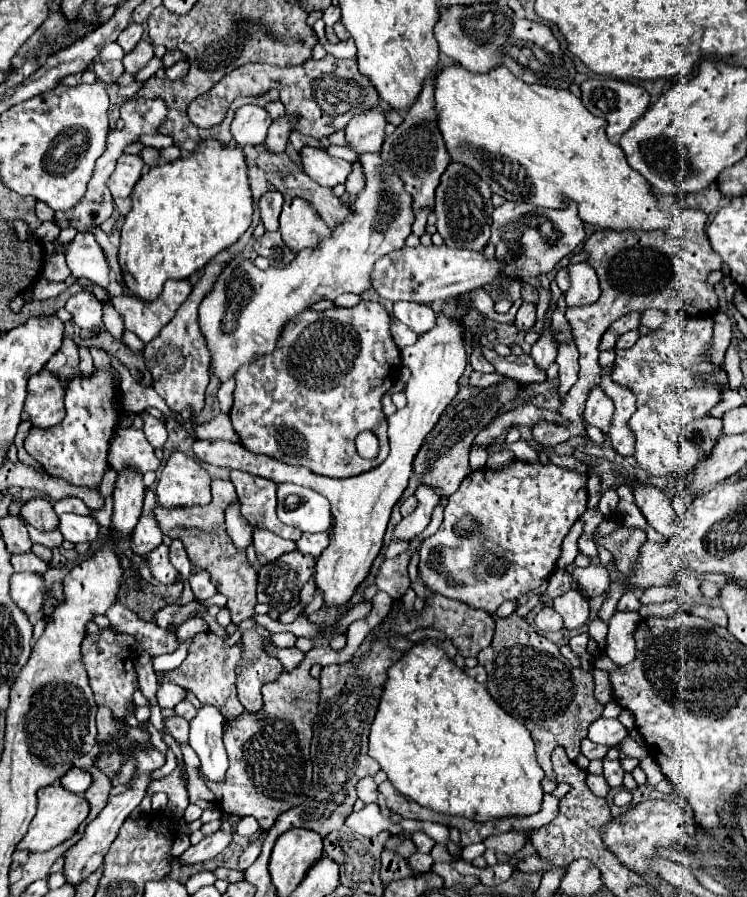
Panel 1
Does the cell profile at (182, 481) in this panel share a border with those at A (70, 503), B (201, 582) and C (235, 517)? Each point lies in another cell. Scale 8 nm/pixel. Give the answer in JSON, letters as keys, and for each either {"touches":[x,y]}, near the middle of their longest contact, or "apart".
{"A":"apart","B":"apart","C":"apart"}

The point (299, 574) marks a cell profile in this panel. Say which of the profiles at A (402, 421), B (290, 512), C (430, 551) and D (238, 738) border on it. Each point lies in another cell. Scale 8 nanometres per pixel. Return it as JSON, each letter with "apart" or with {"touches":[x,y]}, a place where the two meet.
{"A":{"touches":[314,567]},"B":"apart","C":"apart","D":"apart"}

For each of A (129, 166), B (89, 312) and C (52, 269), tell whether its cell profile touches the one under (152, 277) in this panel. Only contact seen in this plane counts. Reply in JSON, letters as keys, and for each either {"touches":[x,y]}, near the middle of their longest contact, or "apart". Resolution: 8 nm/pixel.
{"A":{"touches":[137,181]},"B":"apart","C":"apart"}

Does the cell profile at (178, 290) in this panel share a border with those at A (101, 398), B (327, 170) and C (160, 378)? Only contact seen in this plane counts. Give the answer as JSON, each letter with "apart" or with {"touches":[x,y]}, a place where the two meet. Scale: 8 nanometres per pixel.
{"A":"apart","B":"apart","C":{"touches":[172,318]}}

